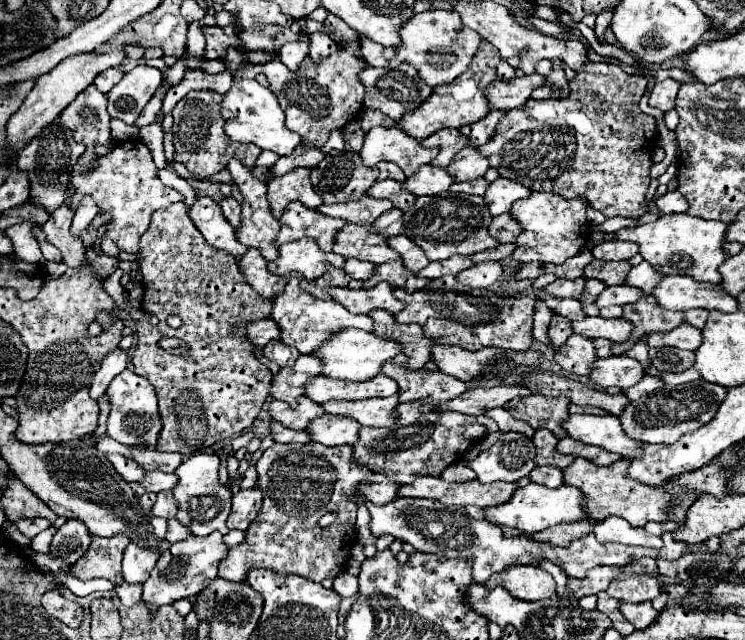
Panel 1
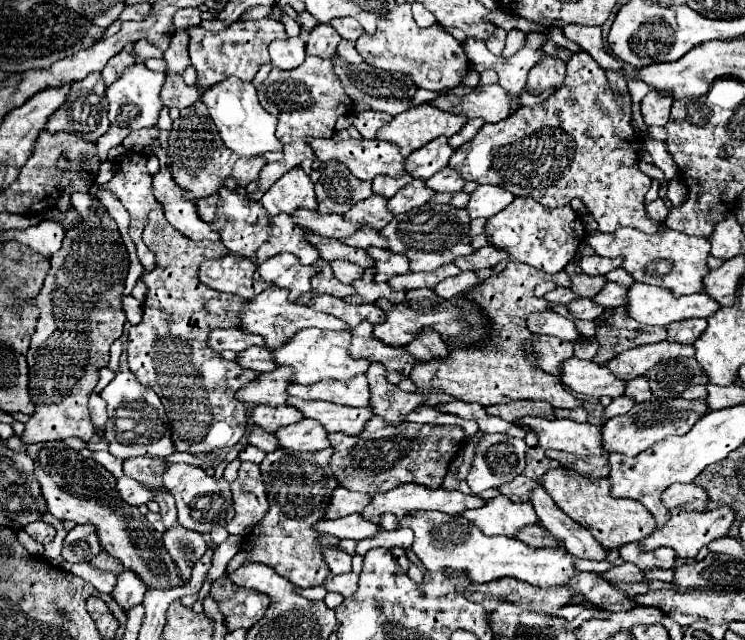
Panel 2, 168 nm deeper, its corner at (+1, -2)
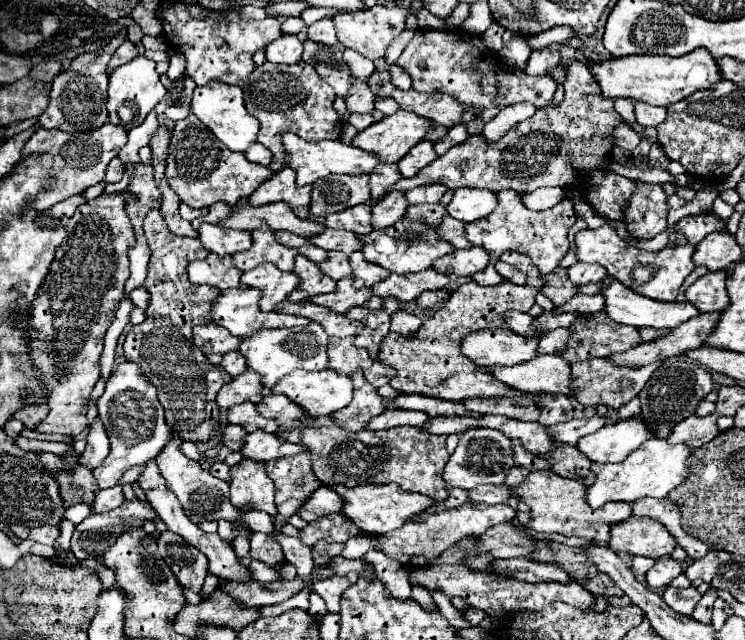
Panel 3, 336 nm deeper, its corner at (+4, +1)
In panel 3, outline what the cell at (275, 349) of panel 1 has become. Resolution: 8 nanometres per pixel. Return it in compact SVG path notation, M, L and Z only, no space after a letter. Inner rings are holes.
M230 352L230 354L224 354L224 360L220 362L220 366L230 374L230 376L240 376L246 372L246 358L242 358L242 354L236 352Z

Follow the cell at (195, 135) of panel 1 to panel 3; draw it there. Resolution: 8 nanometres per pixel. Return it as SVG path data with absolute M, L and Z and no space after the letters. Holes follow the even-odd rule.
M188 114L184 120L178 120L172 128L170 152L166 160L166 180L170 188L192 208L204 208L214 202L234 204L242 196L250 196L264 180L272 176L268 166L248 162L242 152L232 152L194 114Z

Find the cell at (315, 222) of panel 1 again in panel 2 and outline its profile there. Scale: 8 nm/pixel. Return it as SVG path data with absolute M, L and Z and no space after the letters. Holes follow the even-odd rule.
M277 215L269 221L269 239L257 249L257 259L255 265L261 265L263 261L267 261L269 257L275 257L279 253L293 253L301 265L313 265L313 261L317 261L317 249L313 249L313 245L309 245L303 239L303 231L297 229L297 225L293 225L291 215Z

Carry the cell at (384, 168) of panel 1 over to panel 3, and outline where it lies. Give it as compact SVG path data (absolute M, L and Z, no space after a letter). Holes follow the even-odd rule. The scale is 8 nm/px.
M378 164L374 168L374 172L370 174L372 198L380 200L390 190L390 186L394 186L394 182L398 182L400 178L402 178L402 174L398 174L396 164Z

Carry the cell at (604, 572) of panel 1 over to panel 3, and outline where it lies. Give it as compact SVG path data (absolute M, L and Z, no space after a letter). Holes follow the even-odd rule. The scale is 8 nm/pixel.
M636 556L634 558L634 564L632 564L632 572L634 572L634 576L644 576L652 566L654 566L654 560L652 558Z

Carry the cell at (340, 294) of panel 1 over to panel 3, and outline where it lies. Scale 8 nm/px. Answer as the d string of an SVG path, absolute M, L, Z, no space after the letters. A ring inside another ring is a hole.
M284 300L282 304L276 306L276 310L286 312L286 314L298 314L298 316L306 316L318 324L324 326L324 330L328 332L328 336L336 336L336 338L346 338L346 336L356 336L362 332L362 322L360 320L350 320L344 314L336 314L332 310L328 310L326 306L318 306L314 302L290 302Z

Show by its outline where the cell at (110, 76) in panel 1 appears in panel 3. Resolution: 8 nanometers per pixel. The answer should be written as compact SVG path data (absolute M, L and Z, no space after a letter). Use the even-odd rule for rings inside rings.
M124 42L116 52L114 52L114 56L112 56L112 60L108 62L108 70L114 70L114 68L118 68L120 64L126 64L126 62L130 62L132 58L136 58L138 56L138 48L136 48L136 44L132 44L132 42Z

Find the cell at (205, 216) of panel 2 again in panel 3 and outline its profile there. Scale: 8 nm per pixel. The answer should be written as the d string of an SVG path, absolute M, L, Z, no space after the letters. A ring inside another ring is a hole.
M180 204L180 216L184 218L184 220L188 220L188 222L192 222L192 220L196 220L196 218L202 218L204 214L208 212L208 208L190 208L190 206L186 206L186 204Z

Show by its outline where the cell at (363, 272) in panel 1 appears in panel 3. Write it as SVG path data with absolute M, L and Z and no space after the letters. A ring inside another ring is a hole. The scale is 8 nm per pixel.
M330 252L328 260L320 264L320 270L330 276L332 280L340 280L340 278L346 278L352 274L350 270L350 260L346 254L338 254L338 252Z

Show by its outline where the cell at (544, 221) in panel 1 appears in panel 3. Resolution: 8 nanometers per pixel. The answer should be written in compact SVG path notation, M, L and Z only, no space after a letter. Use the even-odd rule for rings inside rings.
M516 190L498 192L498 200L500 204L492 214L480 218L478 222L466 224L466 238L472 242L472 246L484 246L484 250L490 254L490 264L496 264L500 254L504 254L506 250L512 250L526 254L542 274L550 274L550 270L554 270L568 252L568 230L576 222L572 202L566 198L550 210L534 212L524 206Z

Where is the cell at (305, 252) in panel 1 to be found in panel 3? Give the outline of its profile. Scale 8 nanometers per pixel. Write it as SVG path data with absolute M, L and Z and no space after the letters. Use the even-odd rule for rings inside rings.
M264 262L262 266L256 266L254 270L248 270L242 274L242 284L254 286L262 290L262 310L274 310L276 304L280 304L296 286L298 276L294 272L282 272L272 262Z

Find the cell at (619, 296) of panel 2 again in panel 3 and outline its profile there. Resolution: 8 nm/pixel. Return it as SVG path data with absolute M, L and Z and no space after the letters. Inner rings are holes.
M576 294L572 300L568 300L564 306L556 308L556 312L578 312L578 314L592 314L600 312L606 306L606 298L602 294L586 296L586 294Z

